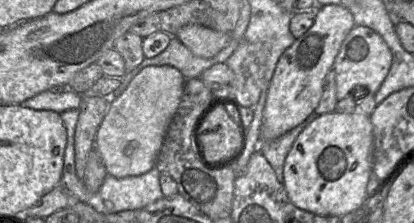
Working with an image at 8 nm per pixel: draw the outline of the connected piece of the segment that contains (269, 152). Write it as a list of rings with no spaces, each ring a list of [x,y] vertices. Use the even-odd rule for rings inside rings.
[[[315,115],[309,116],[304,122],[279,138],[271,141],[261,141],[259,143],[258,151],[266,158],[267,162],[274,170],[278,181],[282,184],[285,158],[296,138],[314,119],[314,116]]]

